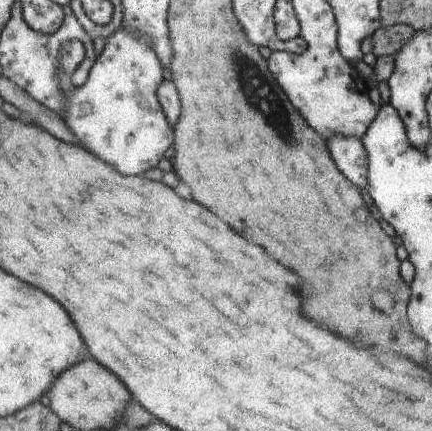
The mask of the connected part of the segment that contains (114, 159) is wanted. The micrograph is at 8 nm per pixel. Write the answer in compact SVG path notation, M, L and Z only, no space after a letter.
M121 26L106 39L106 47L83 87L74 88L71 76L84 57L86 49L77 39L66 42L58 55L58 85L66 97L66 115L62 120L87 151L114 167L116 173L128 177L157 167L174 144L174 129L168 125L157 99L156 89L164 80L164 63L154 55L150 39Z

